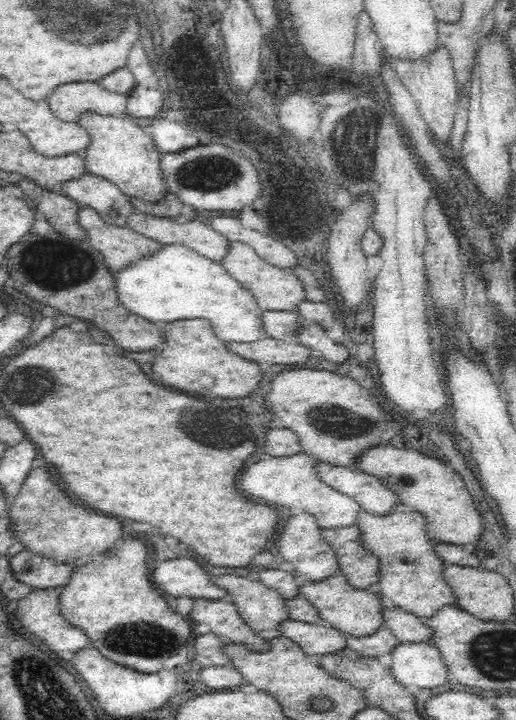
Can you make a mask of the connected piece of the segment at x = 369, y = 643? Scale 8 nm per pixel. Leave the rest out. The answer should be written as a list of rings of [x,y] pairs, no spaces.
[[[384,626],[370,636],[354,637],[351,635],[348,648],[364,656],[378,657],[384,654],[391,655],[403,643],[396,632]]]

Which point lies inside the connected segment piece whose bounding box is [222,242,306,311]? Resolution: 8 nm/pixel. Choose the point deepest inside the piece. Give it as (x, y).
(276, 288)

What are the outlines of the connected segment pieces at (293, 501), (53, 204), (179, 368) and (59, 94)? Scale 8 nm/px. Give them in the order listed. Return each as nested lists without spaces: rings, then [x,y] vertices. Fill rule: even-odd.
[[[303,452],[288,457],[267,457],[248,468],[244,474],[244,492],[256,498],[268,500],[266,503],[282,505],[293,511],[314,514],[320,525],[326,529],[352,526],[363,514],[360,503],[350,495],[342,493],[326,483],[321,476],[321,460]]]
[[[32,179],[18,182],[26,199],[37,211],[43,211],[52,223],[53,230],[70,240],[88,240],[88,231],[78,222],[78,212],[82,205],[66,194],[42,188],[40,183]]]
[[[208,320],[174,322],[172,326],[164,326],[164,334],[168,336],[166,348],[154,366],[154,372],[162,376],[164,384],[186,392],[214,394],[218,398],[246,398],[266,378],[257,362],[242,358],[242,355],[228,348],[228,341],[218,337]]]
[[[74,82],[54,90],[48,98],[57,118],[76,122],[88,113],[106,117],[127,115],[128,95],[113,91],[100,82]]]

